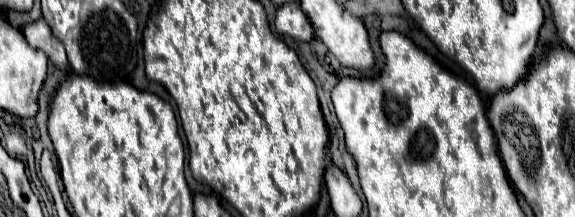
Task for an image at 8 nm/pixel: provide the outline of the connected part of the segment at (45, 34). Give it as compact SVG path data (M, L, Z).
M29 23L23 27L23 35L27 37L31 47L37 47L41 51L47 53L47 57L59 67L59 69L67 69L69 61L65 55L65 47L63 43L53 35L51 27L47 23Z

